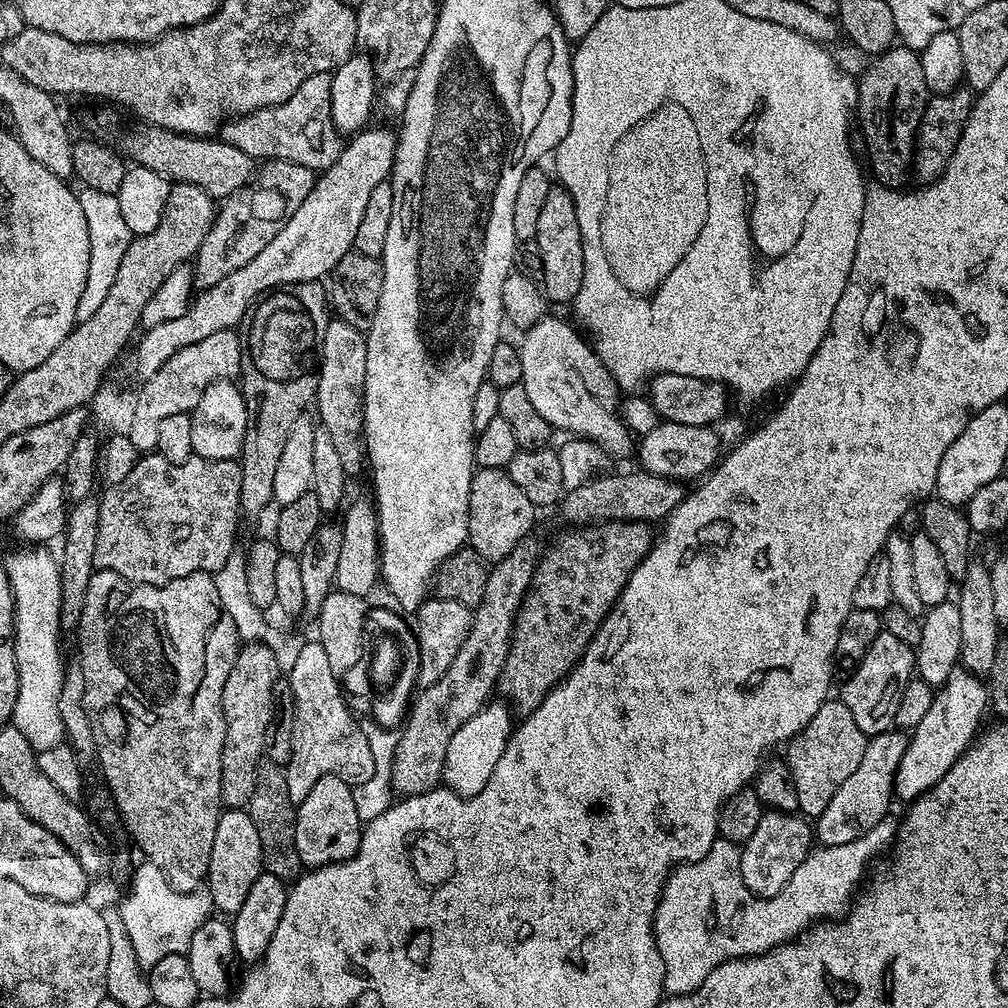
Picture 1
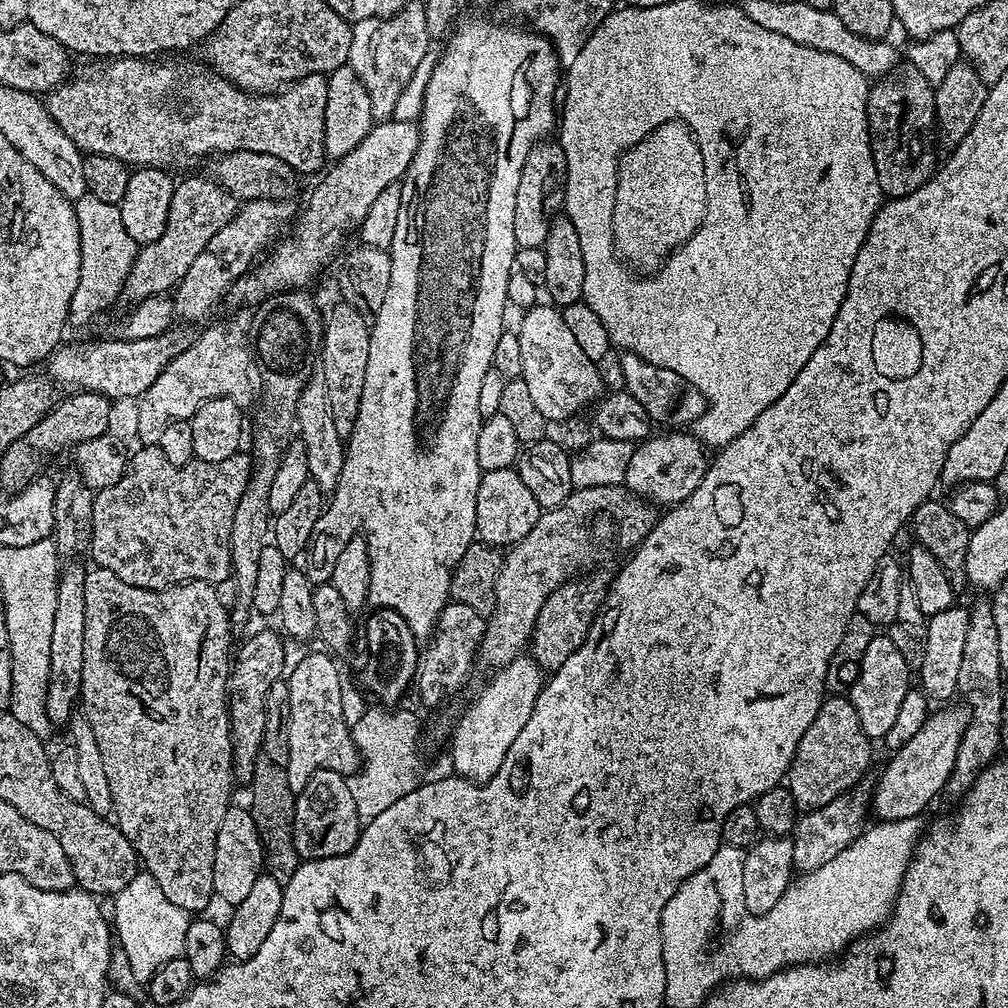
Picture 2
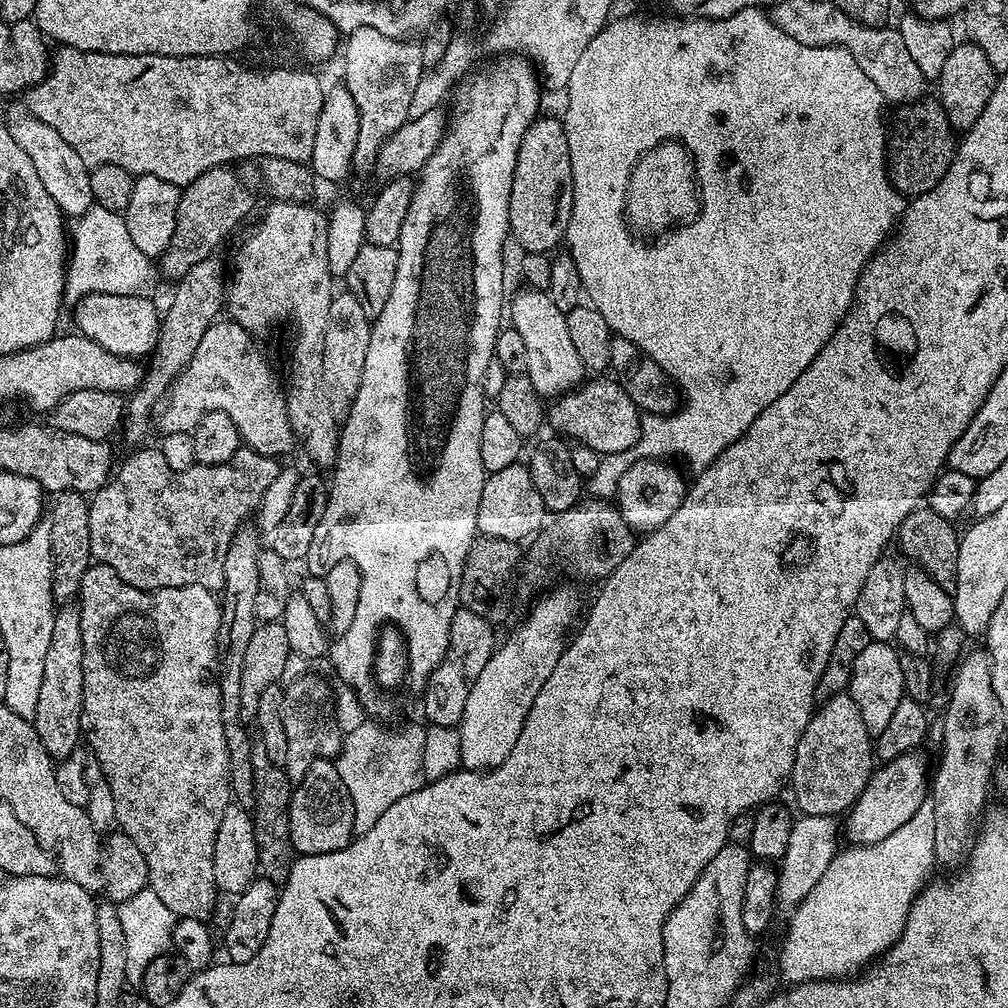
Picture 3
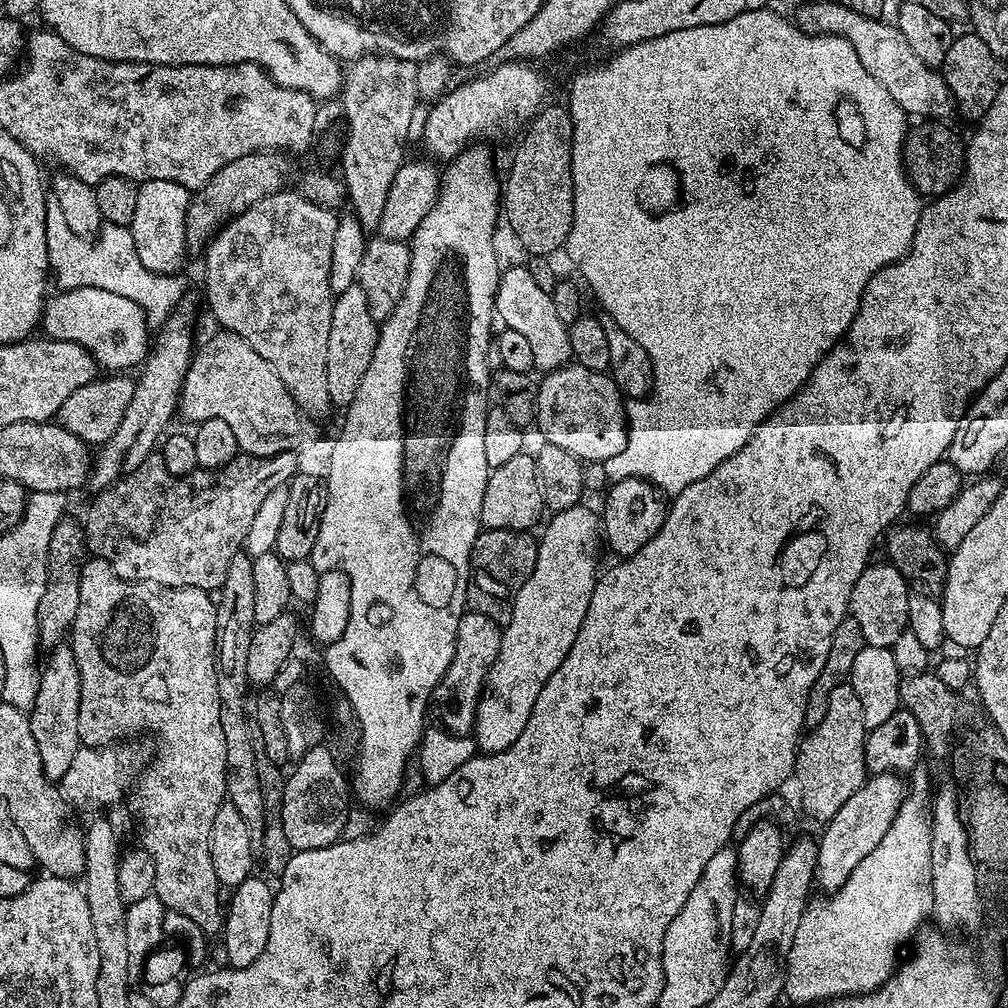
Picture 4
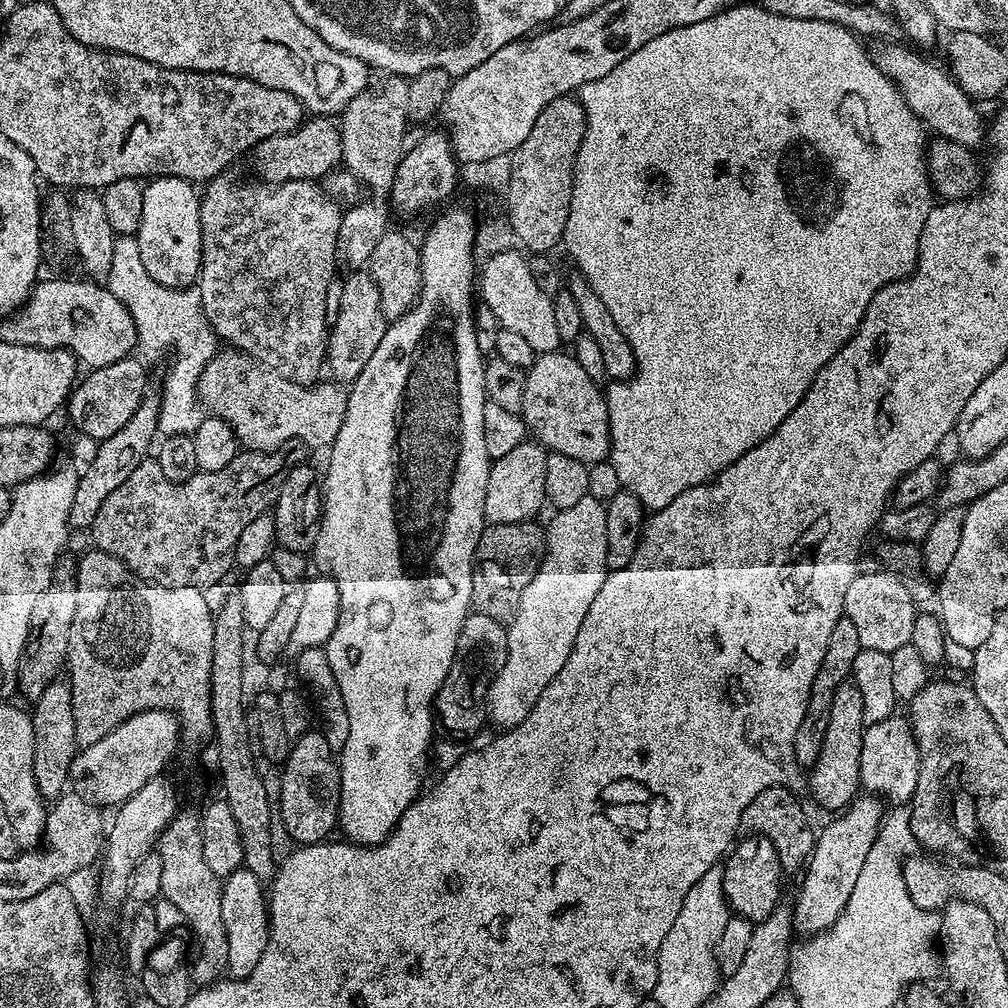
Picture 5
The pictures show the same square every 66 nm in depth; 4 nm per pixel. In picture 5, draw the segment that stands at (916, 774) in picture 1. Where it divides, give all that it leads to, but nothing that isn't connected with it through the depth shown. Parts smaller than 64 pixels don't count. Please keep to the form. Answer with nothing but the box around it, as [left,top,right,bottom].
[792,794,885,933]

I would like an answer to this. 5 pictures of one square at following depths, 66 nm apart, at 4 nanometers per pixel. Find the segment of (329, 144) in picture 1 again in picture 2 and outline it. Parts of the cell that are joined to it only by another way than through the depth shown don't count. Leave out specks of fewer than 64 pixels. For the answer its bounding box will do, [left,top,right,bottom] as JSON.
[47,56,327,174]

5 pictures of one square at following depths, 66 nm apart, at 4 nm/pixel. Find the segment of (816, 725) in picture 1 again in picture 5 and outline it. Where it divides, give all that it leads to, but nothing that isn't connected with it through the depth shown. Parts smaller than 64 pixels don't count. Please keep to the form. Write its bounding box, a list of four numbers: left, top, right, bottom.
[808,679,866,810]

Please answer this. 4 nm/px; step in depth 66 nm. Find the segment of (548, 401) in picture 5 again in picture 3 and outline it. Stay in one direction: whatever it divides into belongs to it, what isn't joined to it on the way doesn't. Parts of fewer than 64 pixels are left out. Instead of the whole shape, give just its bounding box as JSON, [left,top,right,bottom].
[546,378,642,454]

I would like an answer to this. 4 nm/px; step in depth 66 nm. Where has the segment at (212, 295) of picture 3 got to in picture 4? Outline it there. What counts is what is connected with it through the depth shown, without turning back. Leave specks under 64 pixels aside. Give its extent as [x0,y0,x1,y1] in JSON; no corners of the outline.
[87,314,194,493]

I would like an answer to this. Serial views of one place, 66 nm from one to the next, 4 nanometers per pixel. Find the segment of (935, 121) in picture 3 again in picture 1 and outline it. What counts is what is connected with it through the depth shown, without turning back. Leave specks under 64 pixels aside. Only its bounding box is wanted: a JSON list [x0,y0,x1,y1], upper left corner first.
[854,46,930,190]

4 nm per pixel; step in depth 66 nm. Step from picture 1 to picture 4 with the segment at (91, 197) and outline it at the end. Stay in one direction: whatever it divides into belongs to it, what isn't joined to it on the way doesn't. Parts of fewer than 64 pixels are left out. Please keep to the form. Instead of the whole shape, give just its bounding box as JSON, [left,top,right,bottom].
[46,199,188,326]

